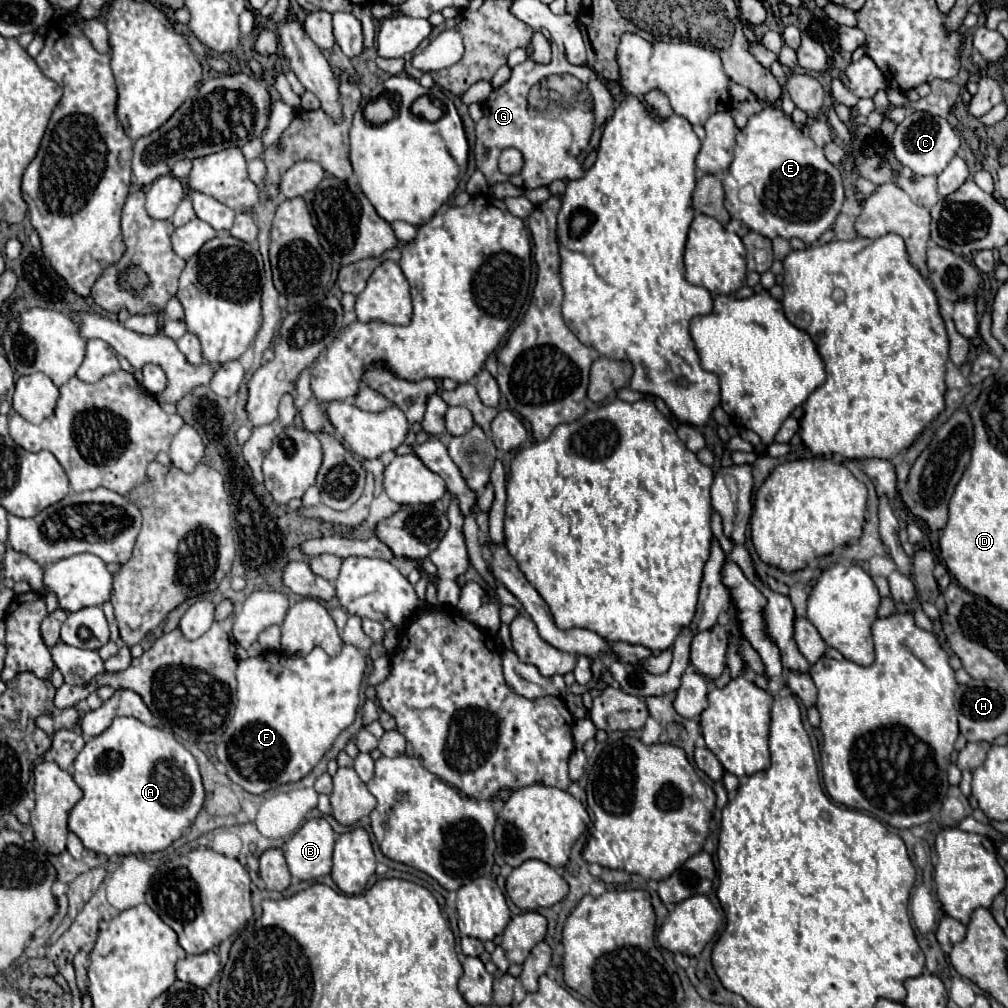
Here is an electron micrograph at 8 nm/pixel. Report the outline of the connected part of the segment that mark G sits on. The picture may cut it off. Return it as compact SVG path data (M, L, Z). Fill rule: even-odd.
M555 48L553 50L553 62L543 66L537 64L533 60L525 60L523 64L517 64L511 70L511 78L509 82L505 82L501 88L495 88L491 92L491 96L483 102L483 118L477 122L475 130L477 130L477 146L475 146L476 167L485 174L489 184L497 184L497 182L505 182L505 174L499 172L497 168L497 160L501 150L513 146L523 154L523 170L517 176L507 176L507 182L513 182L521 188L539 188L539 186L549 186L553 180L577 180L585 174L583 168L583 160L579 160L577 156L571 156L567 148L561 148L561 128L559 126L545 126L545 120L533 120L527 112L527 94L531 90L533 84L541 82L543 78L551 76L551 74L573 74L579 76L579 80L587 80L587 84L591 80L595 80L595 88L593 96L595 96L595 116L601 124L607 122L607 118L611 118L613 110L613 100L609 90L601 84L601 80L597 78L597 74L589 68L589 66L571 66L567 62L567 58Z

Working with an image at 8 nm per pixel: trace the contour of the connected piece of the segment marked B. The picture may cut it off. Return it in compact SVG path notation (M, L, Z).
M325 818L307 820L293 838L285 842L285 858L291 876L313 880L331 872L335 832Z

